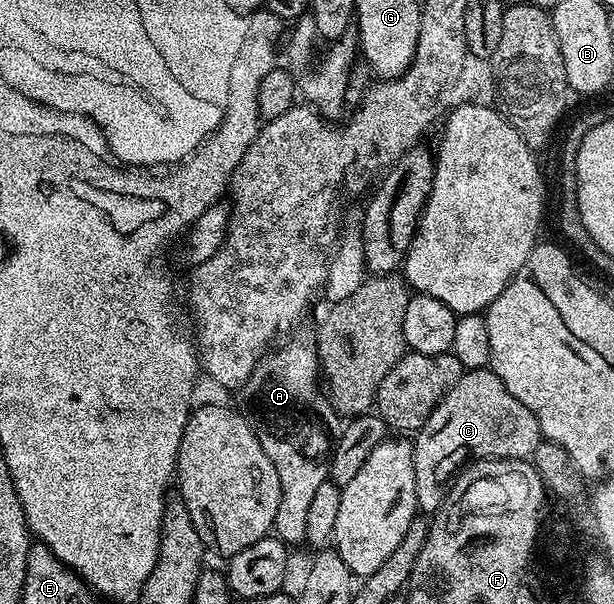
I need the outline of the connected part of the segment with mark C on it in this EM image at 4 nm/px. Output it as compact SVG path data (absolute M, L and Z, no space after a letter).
M492 368L483 370L467 370L462 373L460 380L443 396L441 403L427 416L427 420L416 431L413 443L413 459L415 460L415 496L417 505L422 511L436 512L445 501L447 487L452 483L455 475L470 460L482 458L519 458L532 459L535 448L543 441L539 420L527 408L527 404L519 404L511 392L495 376Z

